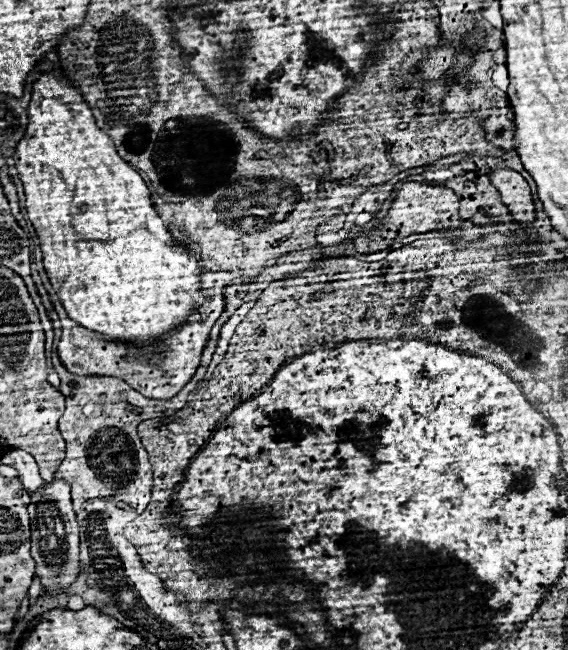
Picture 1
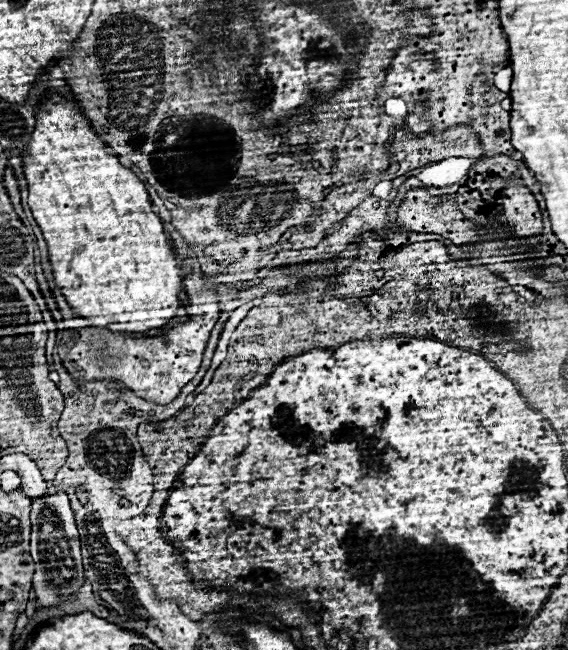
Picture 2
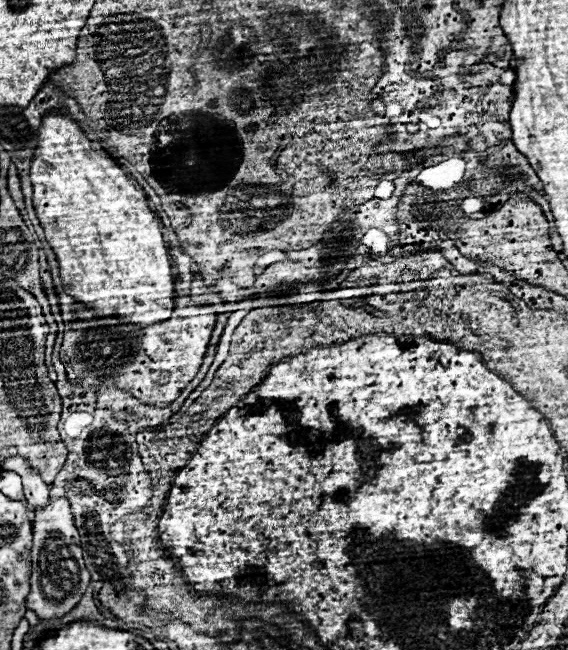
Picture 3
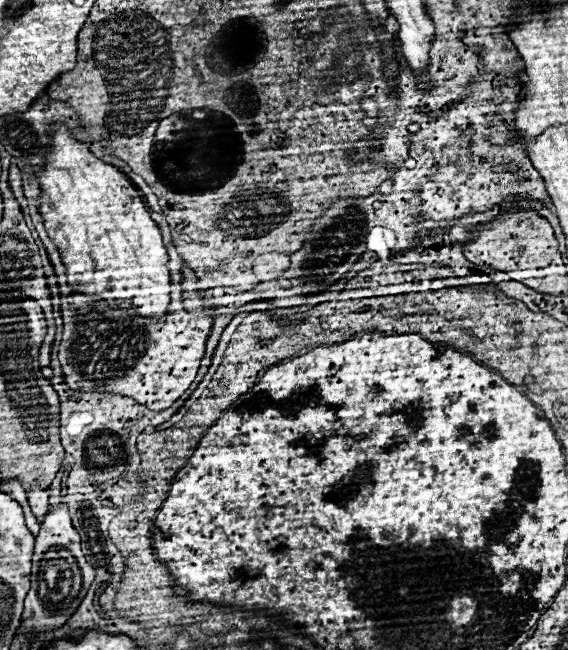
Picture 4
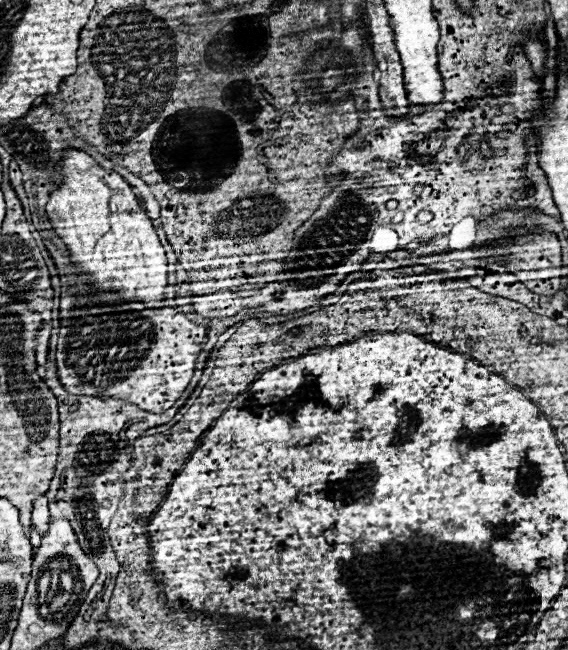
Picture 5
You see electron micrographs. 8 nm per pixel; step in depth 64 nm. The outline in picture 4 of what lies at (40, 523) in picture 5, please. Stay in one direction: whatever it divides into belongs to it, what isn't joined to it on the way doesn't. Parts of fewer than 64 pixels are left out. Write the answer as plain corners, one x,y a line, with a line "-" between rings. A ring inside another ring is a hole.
32,486
28,490
28,502
30,502
32,514
40,522
44,518
44,512
48,512
48,494
46,494
46,490
42,490
40,486

